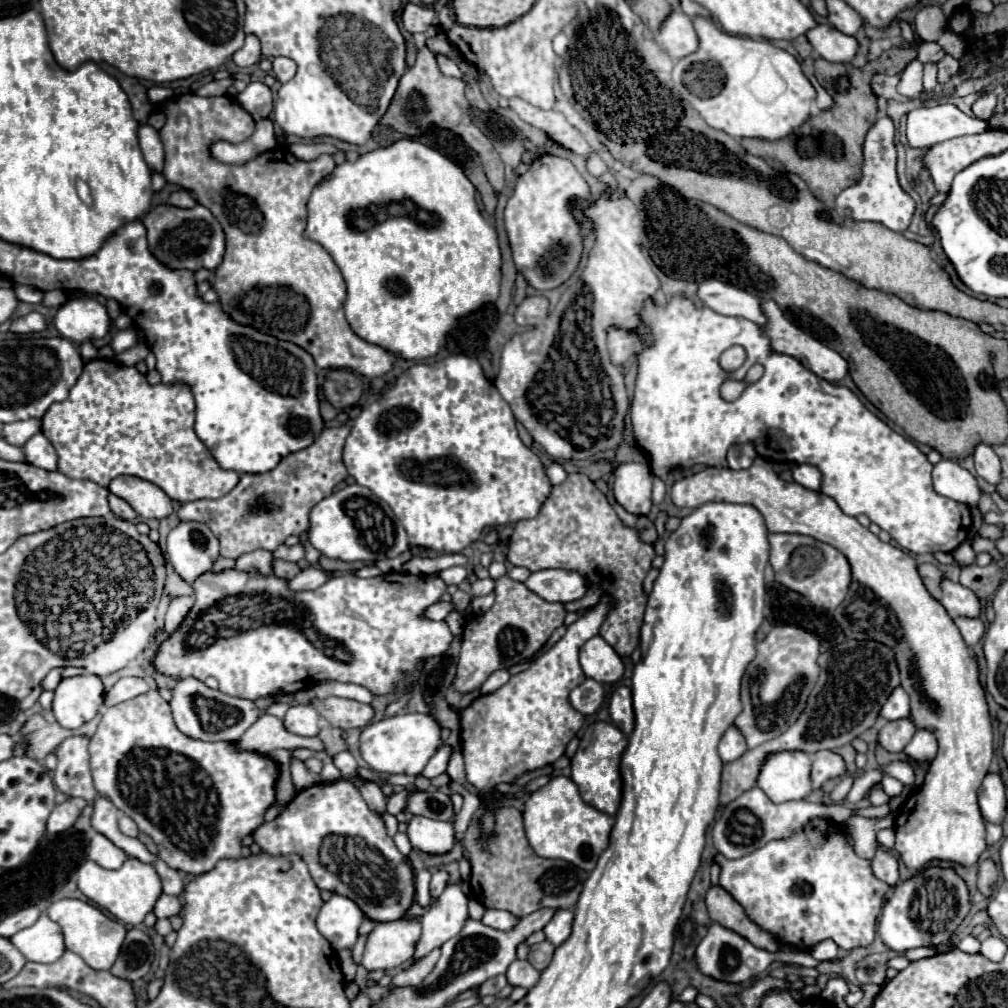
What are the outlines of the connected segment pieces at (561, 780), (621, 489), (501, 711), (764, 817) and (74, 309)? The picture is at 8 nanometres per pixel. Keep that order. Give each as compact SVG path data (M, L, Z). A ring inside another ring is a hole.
M553 777L545 787L527 797L523 823L529 845L537 855L547 859L565 859L583 871L593 871L601 851L609 845L615 817L583 803L577 785L569 777Z
M627 463L615 471L613 493L617 503L631 515L647 517L651 501L651 483L653 471L647 463Z
M603 595L601 601L581 615L567 633L541 657L537 657L525 671L511 675L511 679L489 695L477 697L465 709L455 709L461 723L461 753L465 763L465 779L477 785L481 805L473 815L473 821L481 829L481 841L485 843L495 835L495 807L491 803L505 801L507 795L497 791L499 783L515 783L523 773L541 769L555 763L567 743L577 735L585 717L569 703L573 687L585 681L585 673L579 665L579 649L585 641L597 635L607 613L615 607L611 595Z
M753 787L745 791L741 797L725 805L723 813L713 825L713 843L719 853L723 853L727 859L739 859L741 855L747 855L749 851L755 851L757 847L763 847L771 839L781 839L785 835L791 835L797 831L797 827L803 827L811 817L825 817L833 819L837 823L843 823L851 817L851 811L839 803L823 805L823 803L813 803L813 801L801 801L801 803L785 803L785 805L775 805L771 799L759 789Z
M73 299L59 307L53 323L61 337L75 343L103 339L111 331L111 317L95 299Z

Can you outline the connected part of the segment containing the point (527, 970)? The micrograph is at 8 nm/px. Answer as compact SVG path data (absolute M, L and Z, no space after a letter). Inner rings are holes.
M515 959L505 975L513 987L525 987L525 989L531 989L539 979L539 971L535 971L527 961L521 959Z

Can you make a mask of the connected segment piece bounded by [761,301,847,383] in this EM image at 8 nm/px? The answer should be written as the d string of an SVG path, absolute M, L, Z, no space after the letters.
M761 301L761 309L763 309L765 317L767 317L767 323L761 325L761 331L763 331L763 335L771 341L771 351L773 351L773 353L783 353L783 355L789 355L789 357L797 359L797 361L803 363L807 369L811 369L817 377L821 377L821 379L825 379L825 381L831 381L831 383L835 383L835 381L839 381L839 379L843 379L843 377L847 375L847 361L845 361L837 351L825 347L823 343L819 343L817 339L813 339L813 337L807 335L805 331L797 329L793 323L789 323L789 321L783 317L783 313L781 313L781 309L777 307L775 301Z

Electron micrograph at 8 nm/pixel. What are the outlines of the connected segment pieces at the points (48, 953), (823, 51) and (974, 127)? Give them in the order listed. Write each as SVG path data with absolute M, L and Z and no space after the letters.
M41 913L31 927L17 931L11 937L11 943L23 953L27 961L37 963L53 963L65 951L61 927L53 923L47 913Z
M815 25L805 35L807 35L809 43L813 45L815 53L827 61L833 61L833 63L851 61L859 47L855 37L843 35L841 31L837 31L831 25Z
M955 105L921 107L907 115L907 139L913 149L929 149L941 141L969 135L985 133L989 123L977 117L967 117Z

